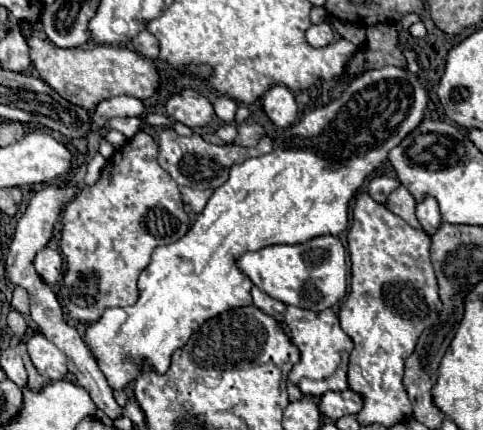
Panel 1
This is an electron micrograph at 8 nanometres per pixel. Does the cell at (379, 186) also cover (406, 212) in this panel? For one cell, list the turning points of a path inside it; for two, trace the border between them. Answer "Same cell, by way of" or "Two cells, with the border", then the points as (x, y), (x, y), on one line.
Two cells, with the border (385, 204), (386, 201), (389, 199), (390, 193), (392, 193), (394, 189), (397, 189), (401, 184)

